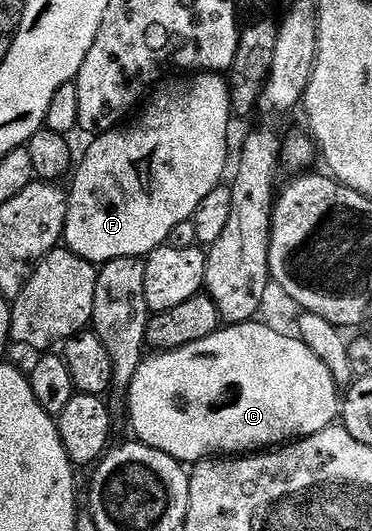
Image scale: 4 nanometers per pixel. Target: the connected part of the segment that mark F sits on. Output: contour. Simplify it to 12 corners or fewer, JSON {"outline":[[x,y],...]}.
{"outline":[[228,80],[160,82],[96,134],[62,238],[150,255],[224,178]]}

